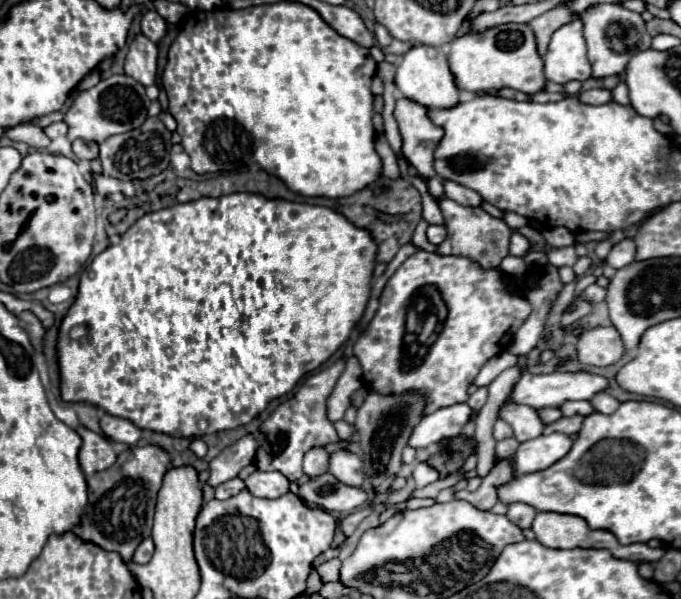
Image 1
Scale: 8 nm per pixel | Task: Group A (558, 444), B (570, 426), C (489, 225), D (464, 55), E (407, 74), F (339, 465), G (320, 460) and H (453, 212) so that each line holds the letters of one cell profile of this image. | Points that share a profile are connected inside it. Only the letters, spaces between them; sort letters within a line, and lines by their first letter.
A
B
C H
D
E
F
G

